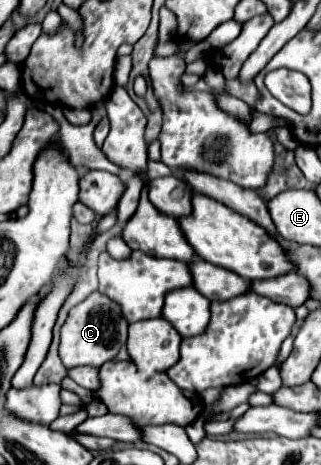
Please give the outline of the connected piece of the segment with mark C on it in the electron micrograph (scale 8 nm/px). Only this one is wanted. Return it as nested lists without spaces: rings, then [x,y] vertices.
[[[93,292],[87,300],[77,304],[61,328],[61,346],[59,356],[67,370],[77,366],[101,366],[109,360],[113,360],[119,352],[119,348],[127,342],[127,324],[121,316],[117,304],[113,304],[107,296],[101,296],[99,292]]]

